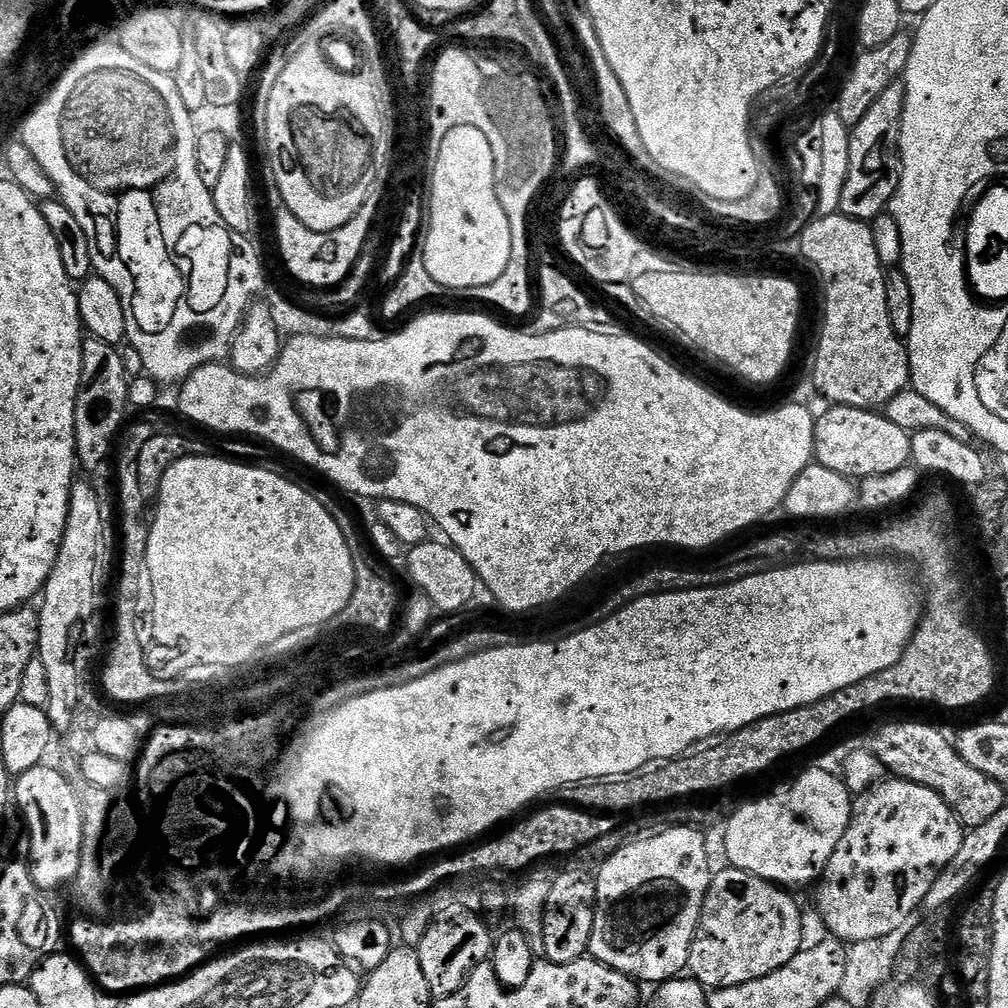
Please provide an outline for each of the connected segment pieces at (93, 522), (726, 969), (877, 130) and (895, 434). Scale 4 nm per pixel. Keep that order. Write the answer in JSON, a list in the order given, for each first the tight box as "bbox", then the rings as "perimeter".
[{"bbox":[38,479,112,733],"perimeter":[[[73,479],[62,546],[38,604],[38,659],[42,666],[46,666],[46,678],[50,682],[46,711],[57,733],[66,731],[76,720],[80,675],[91,662],[92,651],[100,644],[100,631],[104,628],[104,587],[112,568],[108,548],[104,545],[106,533],[102,526],[102,502],[98,502],[98,490],[91,479],[80,479]]]},{"bbox":[687,866,805,990],"perimeter":[[[724,866],[712,877],[712,885],[700,911],[700,925],[690,946],[687,971],[705,990],[742,986],[754,982],[790,962],[800,953],[805,917],[785,889]]]},{"bbox":[839,82,905,222],"perimeter":[[[894,82],[886,86],[882,94],[878,94],[874,106],[862,114],[862,122],[851,125],[848,133],[850,166],[846,174],[846,186],[842,186],[839,215],[871,222],[885,215],[891,205],[900,181],[900,131],[905,102],[903,83]]]},{"bbox":[814,406,911,482],"perimeter":[[[850,406],[825,407],[825,412],[815,417],[814,430],[815,463],[834,470],[859,482],[871,476],[890,474],[894,470],[909,467],[911,456],[911,435],[906,430],[894,426],[879,411]]]}]

